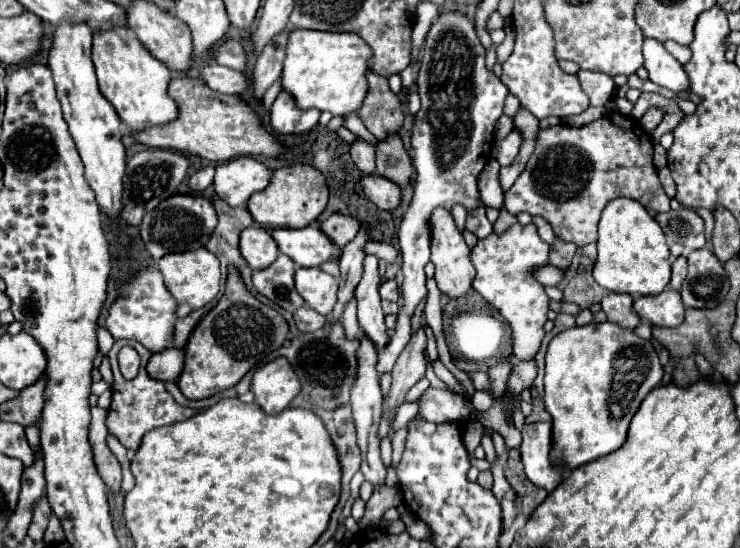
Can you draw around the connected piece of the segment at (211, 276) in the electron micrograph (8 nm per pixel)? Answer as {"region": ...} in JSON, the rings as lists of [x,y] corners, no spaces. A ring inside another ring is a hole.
{"region":[[[205,247],[197,251],[187,251],[187,253],[169,253],[157,261],[159,271],[163,275],[167,291],[175,297],[177,301],[177,317],[187,317],[191,311],[201,309],[209,301],[213,301],[221,289],[221,271],[219,271],[219,259],[207,251]]]}

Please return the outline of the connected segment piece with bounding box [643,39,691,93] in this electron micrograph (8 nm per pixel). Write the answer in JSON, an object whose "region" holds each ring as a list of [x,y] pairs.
{"region":[[[645,39],[643,43],[643,57],[645,69],[649,71],[649,79],[661,87],[667,87],[673,93],[689,91],[689,77],[685,69],[673,55],[665,51],[665,47],[657,39]]]}

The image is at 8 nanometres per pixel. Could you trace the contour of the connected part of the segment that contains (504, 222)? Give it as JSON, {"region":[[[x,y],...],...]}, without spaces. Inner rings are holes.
{"region":[[[501,207],[499,209],[499,217],[497,217],[497,221],[493,223],[493,231],[495,233],[503,233],[509,225],[513,225],[517,219],[513,217],[513,215],[509,215],[509,211],[505,211],[505,207]]]}

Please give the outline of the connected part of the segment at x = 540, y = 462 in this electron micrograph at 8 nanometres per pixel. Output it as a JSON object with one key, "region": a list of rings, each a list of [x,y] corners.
{"region":[[[539,421],[523,427],[521,459],[525,465],[527,477],[545,489],[555,489],[561,481],[561,469],[553,469],[549,461],[551,449],[551,423]]]}

